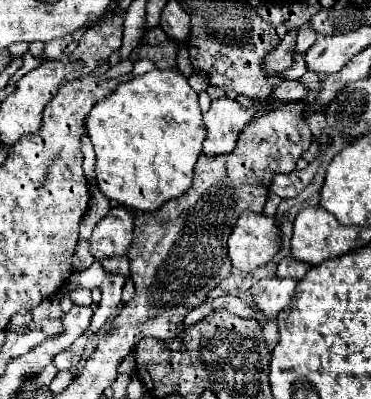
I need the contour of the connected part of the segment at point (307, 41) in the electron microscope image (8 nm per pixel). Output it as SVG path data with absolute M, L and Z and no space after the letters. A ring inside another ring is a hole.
M307 21L297 30L296 47L293 53L293 61L296 57L306 52L316 41L317 34L311 28L311 22Z

